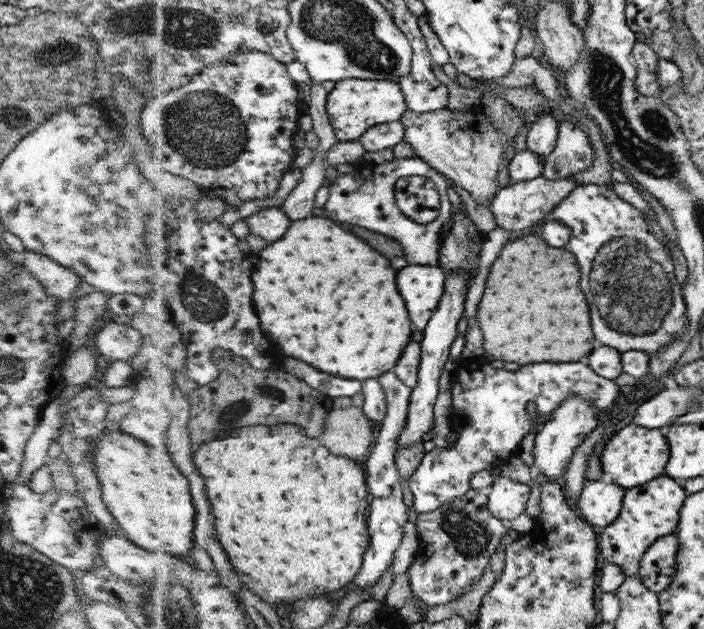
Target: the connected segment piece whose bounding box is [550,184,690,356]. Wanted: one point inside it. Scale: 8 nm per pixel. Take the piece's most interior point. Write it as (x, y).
(639, 304)

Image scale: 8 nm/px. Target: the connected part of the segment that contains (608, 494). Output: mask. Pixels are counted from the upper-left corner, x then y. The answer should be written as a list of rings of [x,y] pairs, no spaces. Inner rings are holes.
[[[590,481],[582,489],[577,506],[587,523],[604,528],[614,523],[621,514],[622,496],[624,490],[618,484]]]

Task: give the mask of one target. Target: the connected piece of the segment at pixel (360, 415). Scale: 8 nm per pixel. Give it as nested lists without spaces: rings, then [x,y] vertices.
[[[352,405],[328,413],[321,439],[334,454],[357,461],[371,456],[378,433],[376,423],[369,419],[364,408]]]

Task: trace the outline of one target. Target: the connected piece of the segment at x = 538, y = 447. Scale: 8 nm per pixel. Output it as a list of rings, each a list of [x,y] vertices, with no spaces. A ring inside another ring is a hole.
[[[572,395],[565,398],[562,406],[553,414],[553,418],[544,424],[536,435],[533,446],[533,470],[538,468],[547,478],[547,483],[560,481],[565,474],[565,468],[575,451],[578,444],[584,443],[584,440],[590,436],[592,430],[597,427],[598,418],[596,410],[590,406],[590,401],[580,395]]]

